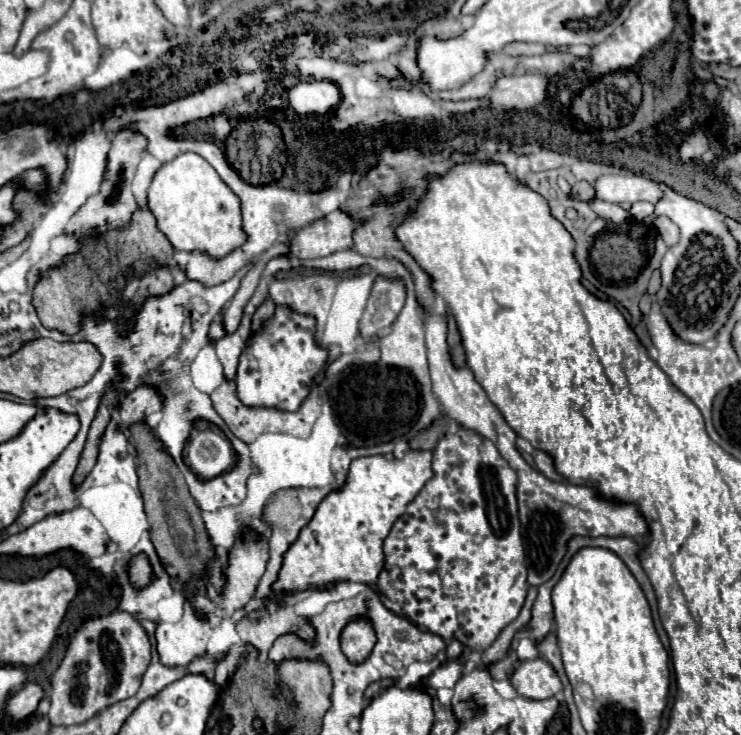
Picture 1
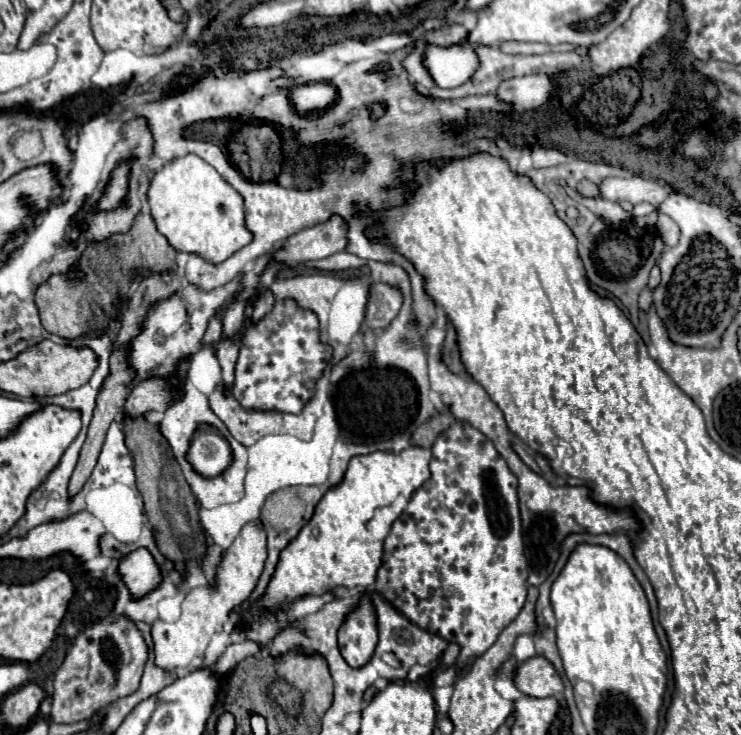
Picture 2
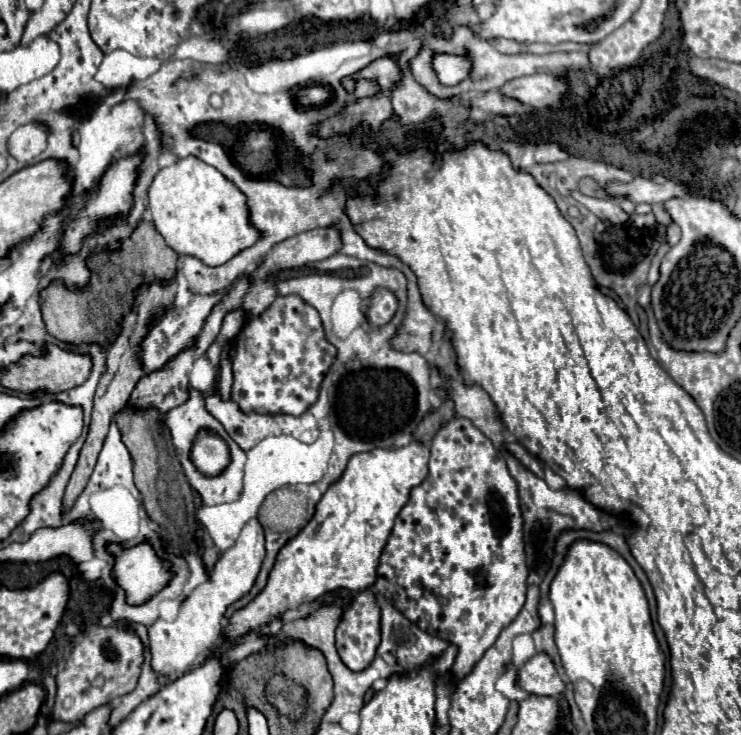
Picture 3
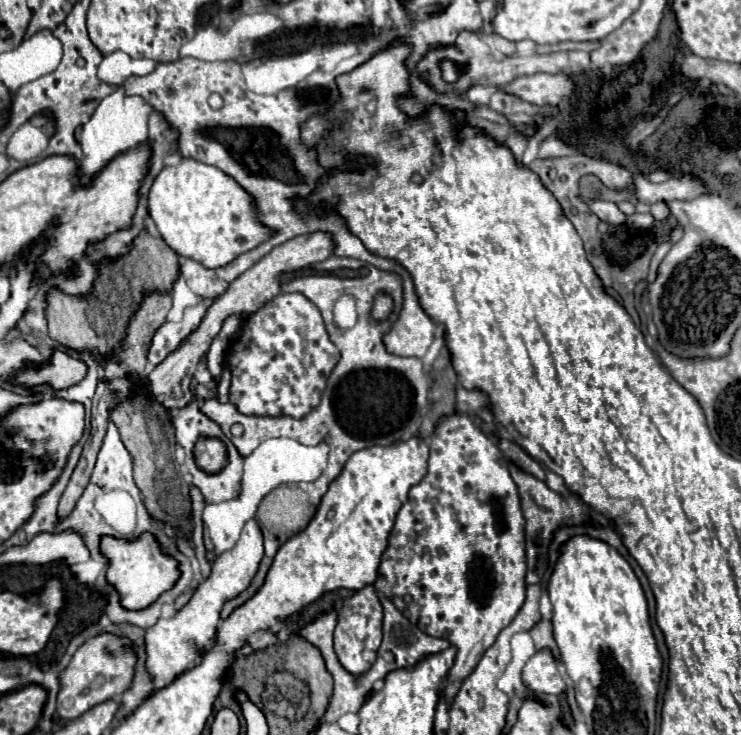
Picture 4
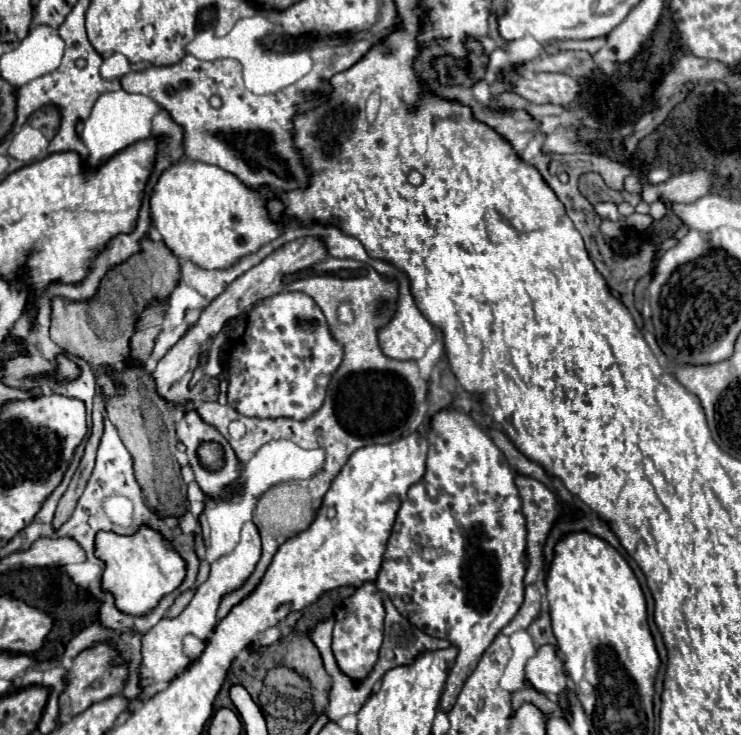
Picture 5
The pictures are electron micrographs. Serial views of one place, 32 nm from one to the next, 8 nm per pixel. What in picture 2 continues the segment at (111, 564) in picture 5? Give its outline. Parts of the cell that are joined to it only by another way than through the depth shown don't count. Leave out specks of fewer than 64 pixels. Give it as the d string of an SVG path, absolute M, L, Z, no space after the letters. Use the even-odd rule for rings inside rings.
M144 548L130 552L120 562L120 574L124 576L124 582L130 588L134 598L144 596L148 590L152 590L160 582L158 566L154 564L150 552Z

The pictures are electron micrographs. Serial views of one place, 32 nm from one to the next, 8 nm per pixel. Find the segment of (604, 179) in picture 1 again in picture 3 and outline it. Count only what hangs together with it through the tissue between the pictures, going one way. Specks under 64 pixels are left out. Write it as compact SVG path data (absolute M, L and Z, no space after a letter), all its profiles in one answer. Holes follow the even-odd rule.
M642 176L632 178L630 182L608 182L604 186L604 192L610 198L628 198L630 202L648 202L648 204L662 204L674 196L686 196L688 190L682 184L676 184L672 180L666 180L664 184L656 184L654 180L646 180Z

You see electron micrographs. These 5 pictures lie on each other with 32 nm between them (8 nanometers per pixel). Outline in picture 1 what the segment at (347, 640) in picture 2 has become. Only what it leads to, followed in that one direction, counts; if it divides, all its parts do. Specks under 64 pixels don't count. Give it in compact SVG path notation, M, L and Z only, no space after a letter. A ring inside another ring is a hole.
M356 620L350 622L344 630L342 630L342 650L348 656L350 662L362 662L370 650L374 648L376 636L372 632L370 622L366 620Z

